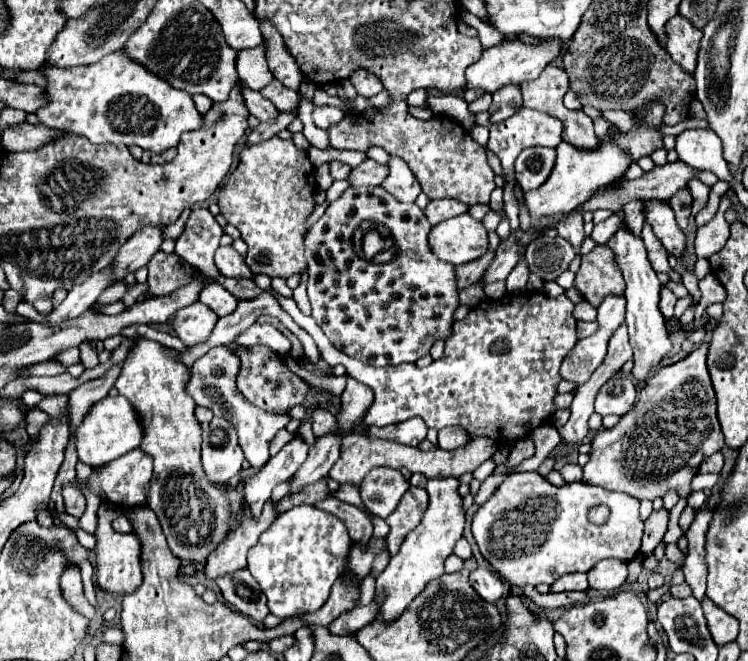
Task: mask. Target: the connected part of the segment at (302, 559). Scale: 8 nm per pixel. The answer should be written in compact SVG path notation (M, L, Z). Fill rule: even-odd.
M294 506L278 516L248 552L248 570L266 594L270 613L285 619L298 612L318 610L344 570L344 556L350 544L344 524L316 506Z

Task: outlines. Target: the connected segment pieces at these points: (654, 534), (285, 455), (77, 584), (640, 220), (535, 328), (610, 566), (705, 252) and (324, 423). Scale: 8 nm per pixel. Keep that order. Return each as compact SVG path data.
M654 510L644 522L644 538L642 538L642 556L648 556L660 542L668 526L668 510Z
M296 434L274 458L270 458L256 474L242 480L242 492L254 516L262 514L264 502L270 498L272 488L290 476L302 466L308 456L308 442Z
M66 568L62 576L62 592L66 592L66 598L70 600L70 604L74 604L74 608L78 608L78 612L90 616L90 620L94 618L94 606L82 594L80 568Z
M632 200L628 202L624 208L624 224L626 224L626 230L632 234L632 236L638 236L642 234L642 228L644 228L644 216L642 216L642 200Z
M278 294L276 300L294 318L294 322L314 338L322 360L326 360L330 366L344 364L346 372L352 378L368 384L374 390L376 400L370 406L370 412L366 412L364 416L366 426L388 426L388 424L398 424L408 418L420 416L426 422L426 426L436 430L444 426L456 426L456 424L464 426L470 438L490 436L500 442L524 438L530 430L540 426L544 420L552 418L552 414L556 412L552 400L556 396L556 386L560 382L560 374L558 374L560 362L576 344L576 320L572 316L574 302L566 294L560 294L558 298L550 298L546 294L528 294L528 296L508 294L498 302L484 300L488 304L476 306L464 320L454 322L452 334L446 340L442 358L434 360L430 366L418 368L416 364L408 362L398 366L374 368L346 356L344 352L338 352L330 344L330 340L324 336L324 332L318 328L314 318L304 316L292 298L284 298Z
M602 560L588 572L588 582L596 590L616 590L626 582L626 562Z
M722 198L718 214L708 224L698 228L696 244L694 244L698 258L710 258L712 254L716 254L724 248L724 244L730 236L730 230L728 230L730 224L724 220L724 212L726 212L728 206L730 206L730 202L726 198Z
M314 408L314 410L310 410L308 416L312 420L314 436L322 436L322 432L330 432L330 428L334 428L334 414L330 410Z

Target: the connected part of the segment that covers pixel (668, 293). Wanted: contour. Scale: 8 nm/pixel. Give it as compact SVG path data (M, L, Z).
M662 286L662 298L660 298L660 312L664 314L664 318L672 318L674 316L674 304L676 304L676 296L672 290L668 290L666 286Z

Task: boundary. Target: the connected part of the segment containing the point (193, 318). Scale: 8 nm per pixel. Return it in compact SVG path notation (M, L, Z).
M194 302L176 312L172 328L186 346L198 346L208 340L216 322L218 316L210 308L206 308L202 302Z

